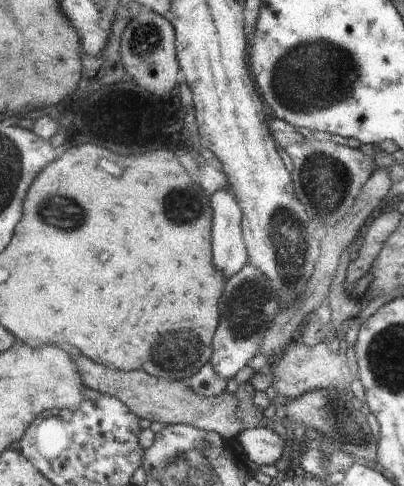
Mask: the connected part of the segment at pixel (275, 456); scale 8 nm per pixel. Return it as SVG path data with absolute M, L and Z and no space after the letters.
M269 424L262 427L244 427L235 441L243 447L245 459L265 470L271 470L278 459L282 458L285 446L285 440L274 433Z

